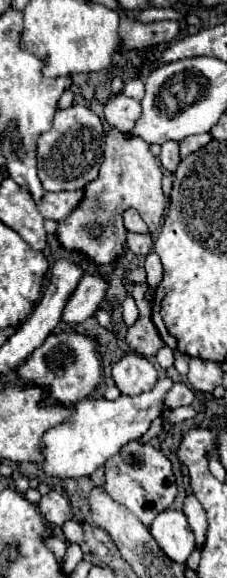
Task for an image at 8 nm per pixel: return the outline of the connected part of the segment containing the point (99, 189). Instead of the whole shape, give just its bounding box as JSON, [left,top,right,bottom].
[57,129,165,265]

